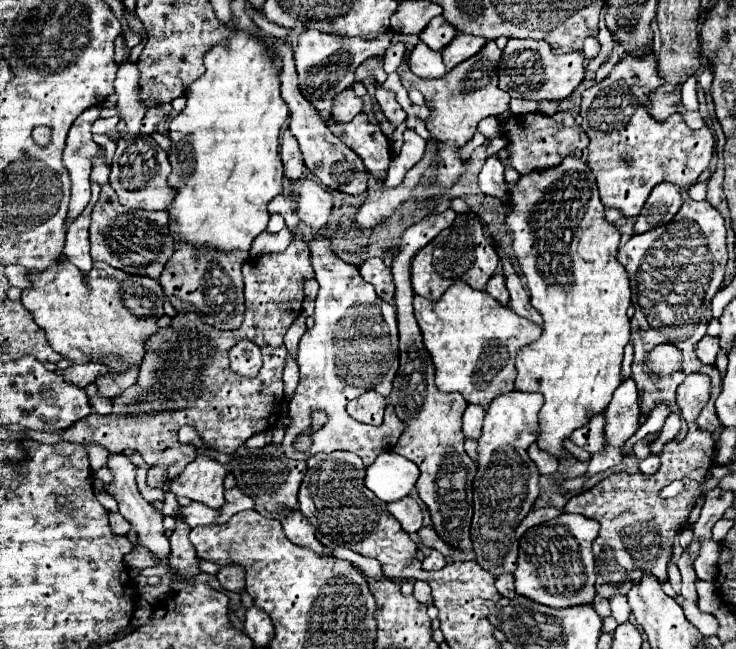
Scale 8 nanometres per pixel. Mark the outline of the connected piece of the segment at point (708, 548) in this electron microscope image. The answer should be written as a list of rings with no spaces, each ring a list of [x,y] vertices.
[[[702,538],[700,540],[700,554],[696,558],[696,574],[700,580],[708,580],[714,582],[716,576],[716,560],[718,560],[718,542],[714,542],[712,538]]]

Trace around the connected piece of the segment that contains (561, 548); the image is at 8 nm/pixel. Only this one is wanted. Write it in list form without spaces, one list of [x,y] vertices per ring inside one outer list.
[[[566,512],[540,526],[530,528],[520,538],[520,556],[514,572],[516,594],[550,608],[592,604],[596,596],[596,562],[592,554],[592,542],[596,540],[598,530],[600,526],[596,524],[596,520]]]

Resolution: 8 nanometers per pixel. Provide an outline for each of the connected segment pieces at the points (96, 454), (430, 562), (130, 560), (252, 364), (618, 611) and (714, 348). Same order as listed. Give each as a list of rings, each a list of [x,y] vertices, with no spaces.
[[[92,444],[92,446],[86,446],[86,450],[88,450],[88,456],[90,456],[90,466],[94,468],[94,472],[106,466],[106,460],[108,460],[108,452],[106,452],[106,448]]]
[[[432,550],[430,556],[422,562],[422,568],[424,568],[424,570],[440,570],[440,568],[444,568],[444,566],[446,566],[446,558],[444,558],[438,550]]]
[[[136,546],[134,552],[130,552],[130,554],[126,556],[126,564],[128,564],[130,568],[140,568],[140,570],[142,570],[142,568],[156,566],[156,560],[154,560],[152,552],[148,552],[148,548]]]
[[[240,340],[230,352],[230,368],[240,376],[256,376],[260,370],[260,348],[250,340]]]
[[[624,596],[612,598],[610,608],[612,608],[612,618],[614,618],[618,624],[630,622],[630,606],[628,606],[628,602],[626,602]]]
[[[704,336],[696,348],[696,354],[700,358],[702,364],[714,364],[716,362],[716,354],[718,354],[718,338],[712,336]]]

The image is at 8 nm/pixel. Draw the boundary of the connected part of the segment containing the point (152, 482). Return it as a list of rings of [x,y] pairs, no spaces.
[[[156,466],[156,468],[150,468],[148,470],[148,486],[162,488],[166,482],[168,482],[168,470],[166,468]]]

